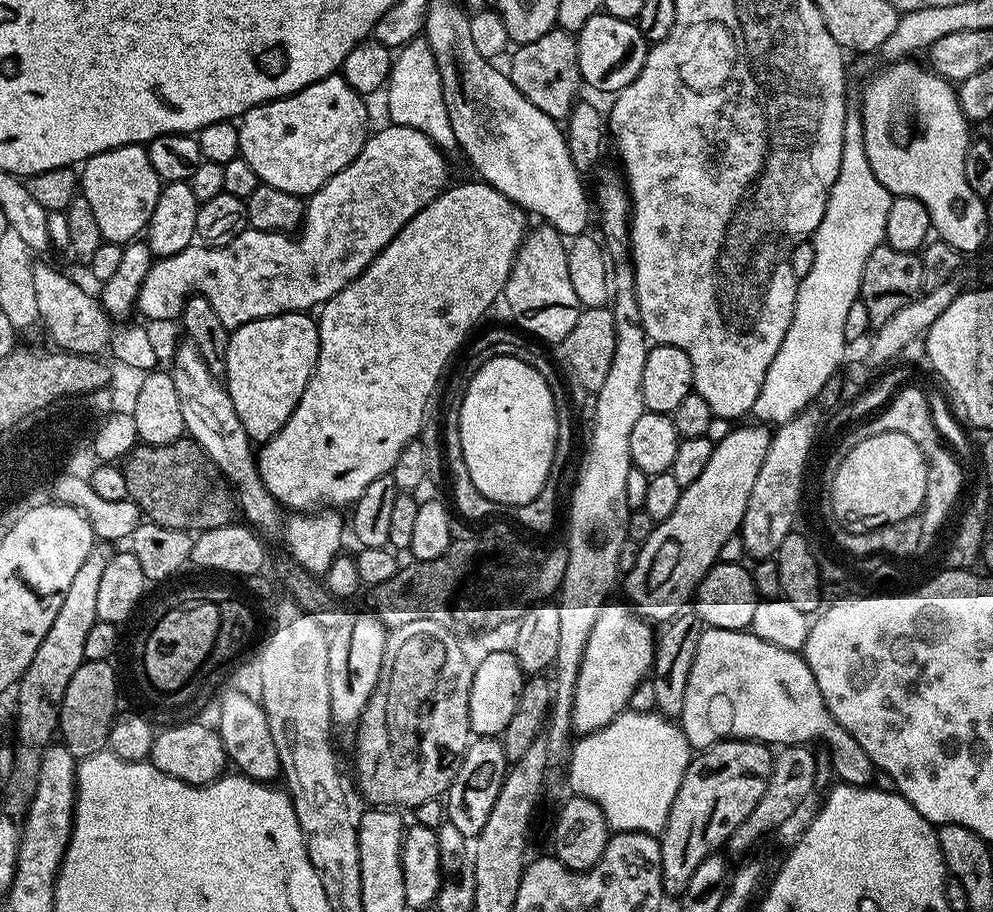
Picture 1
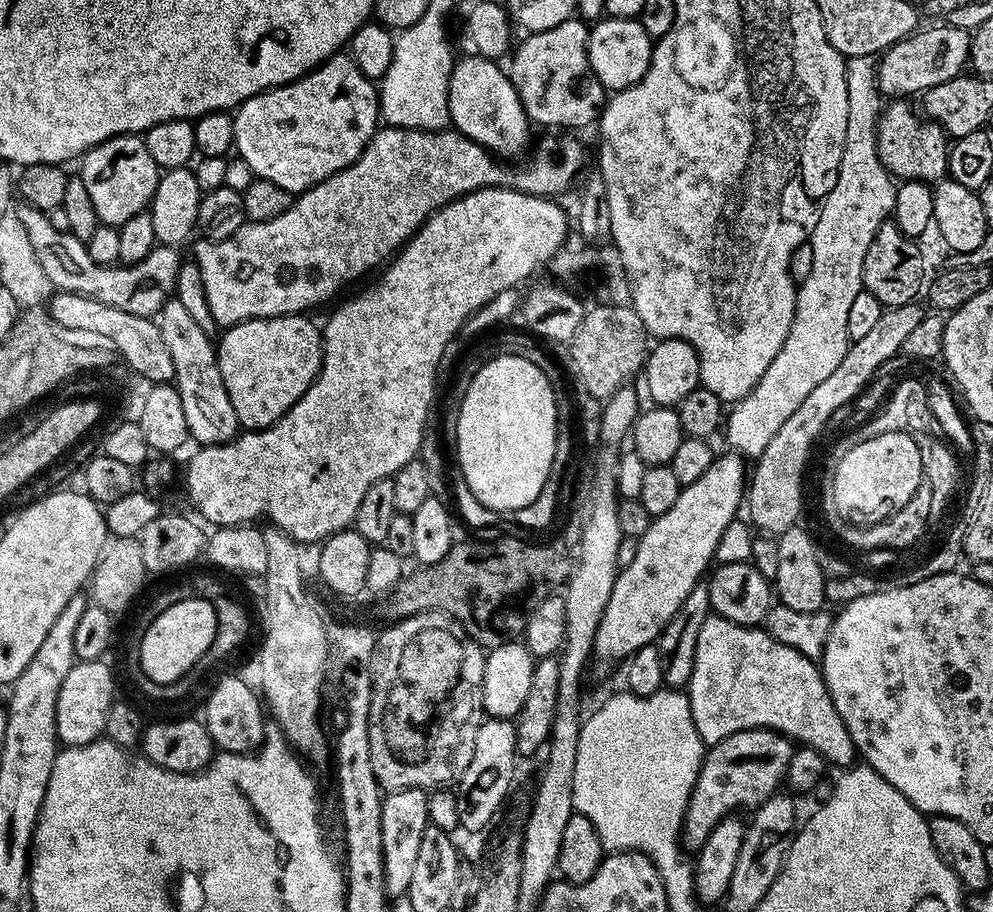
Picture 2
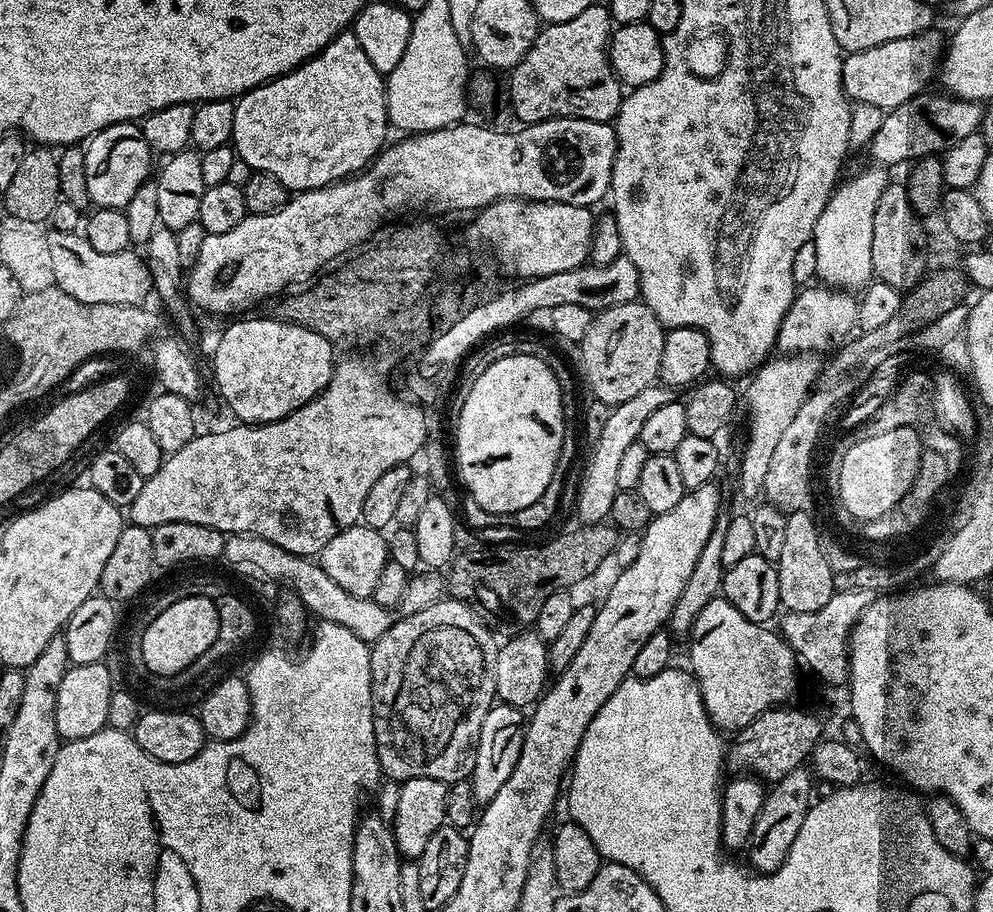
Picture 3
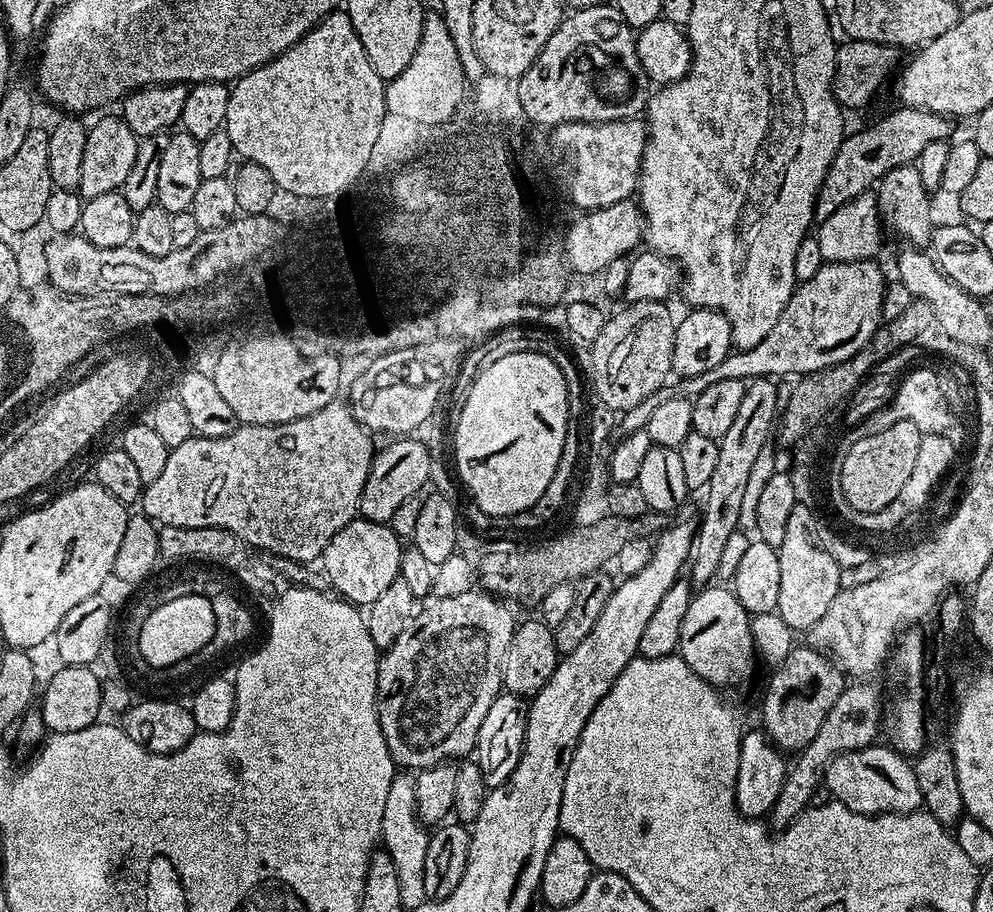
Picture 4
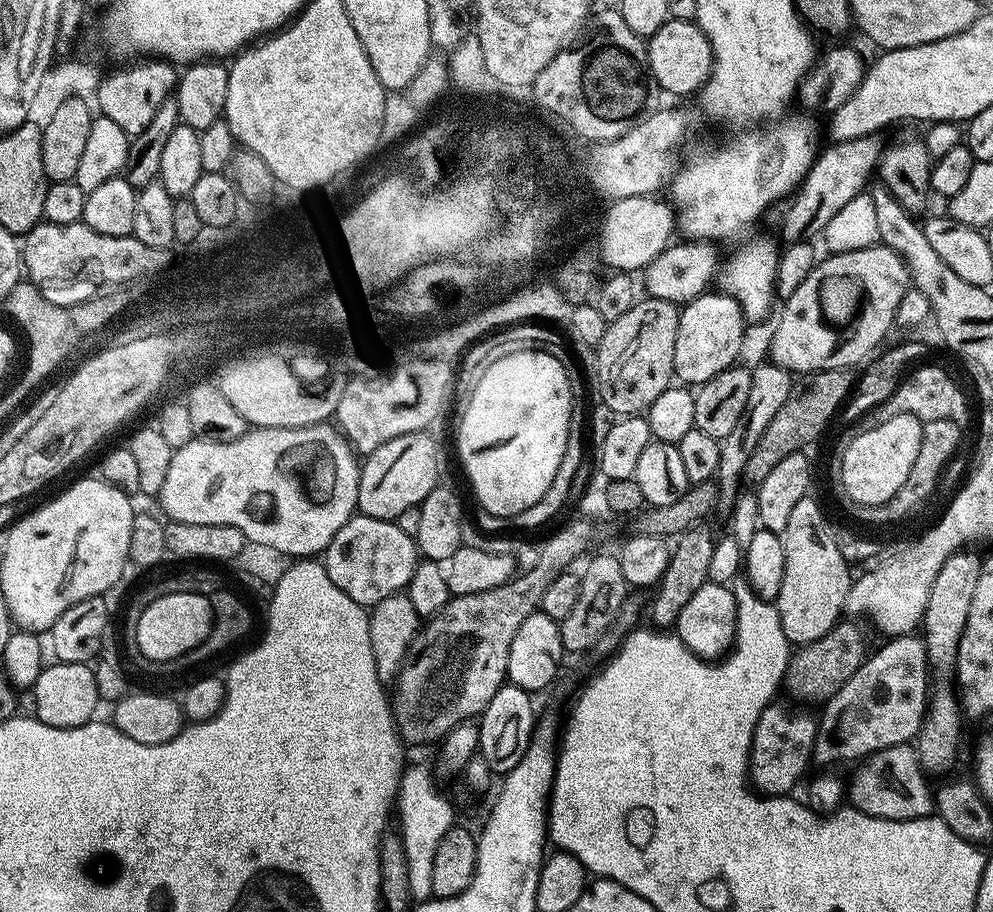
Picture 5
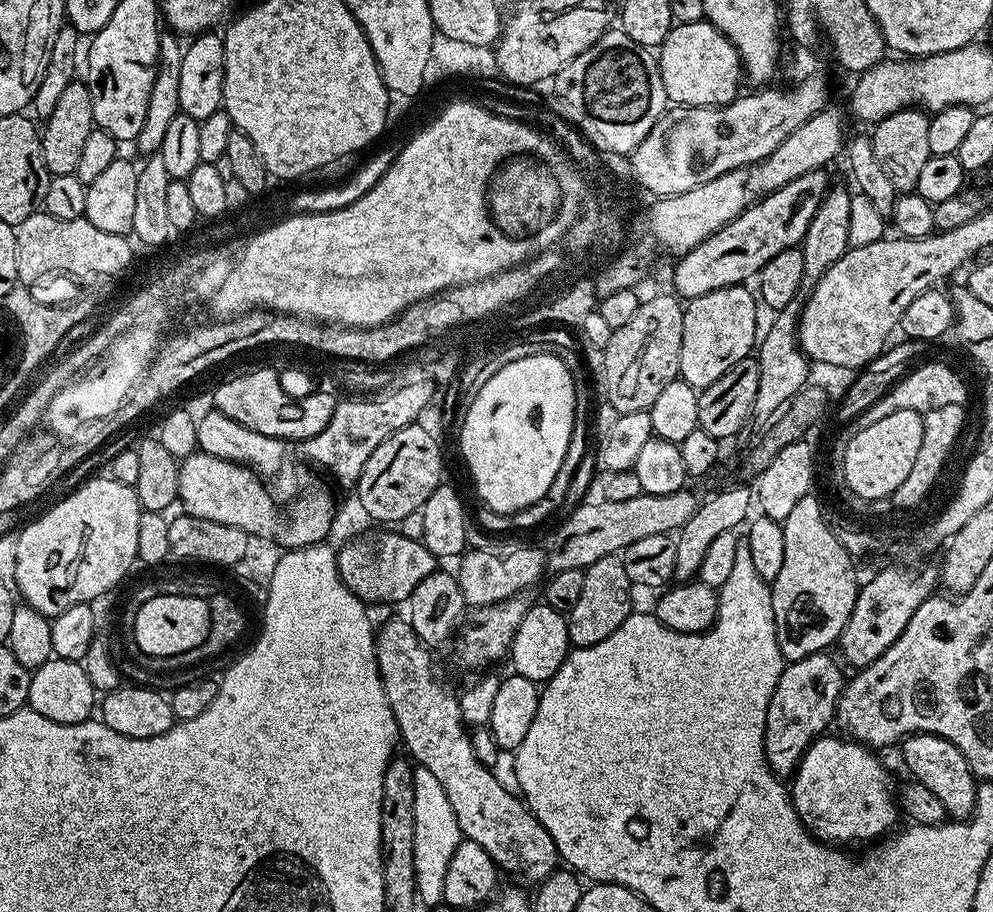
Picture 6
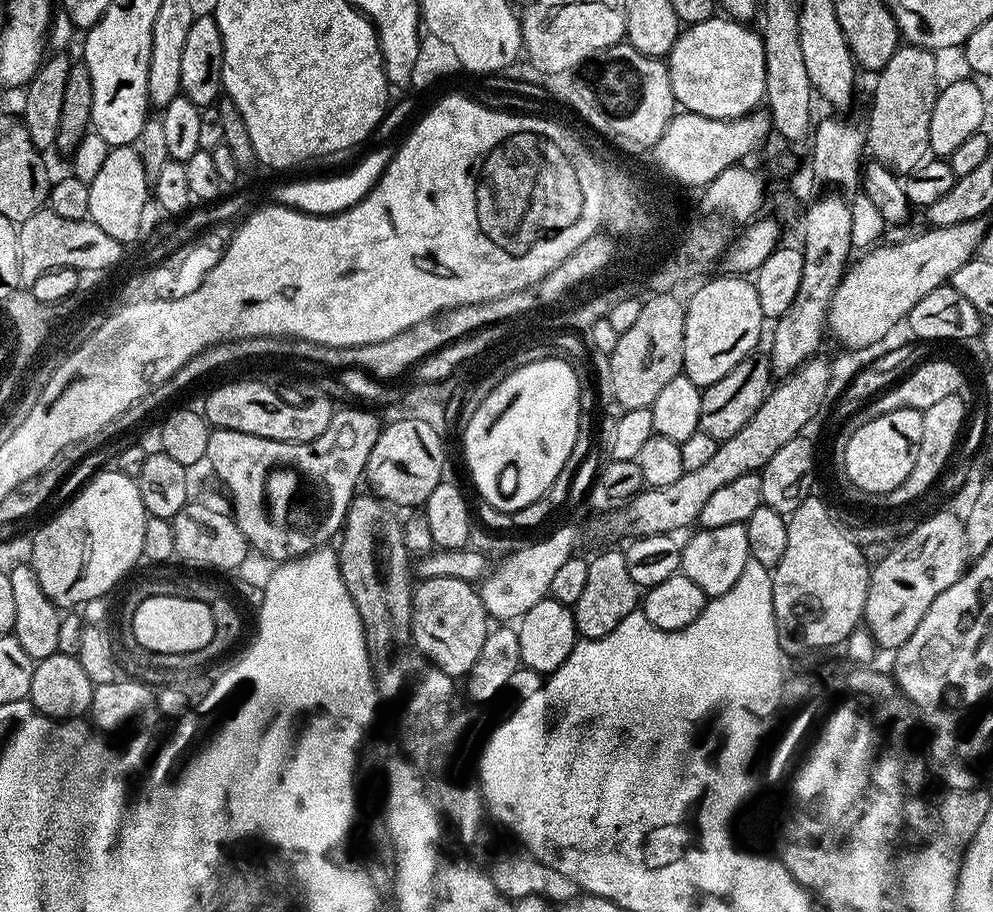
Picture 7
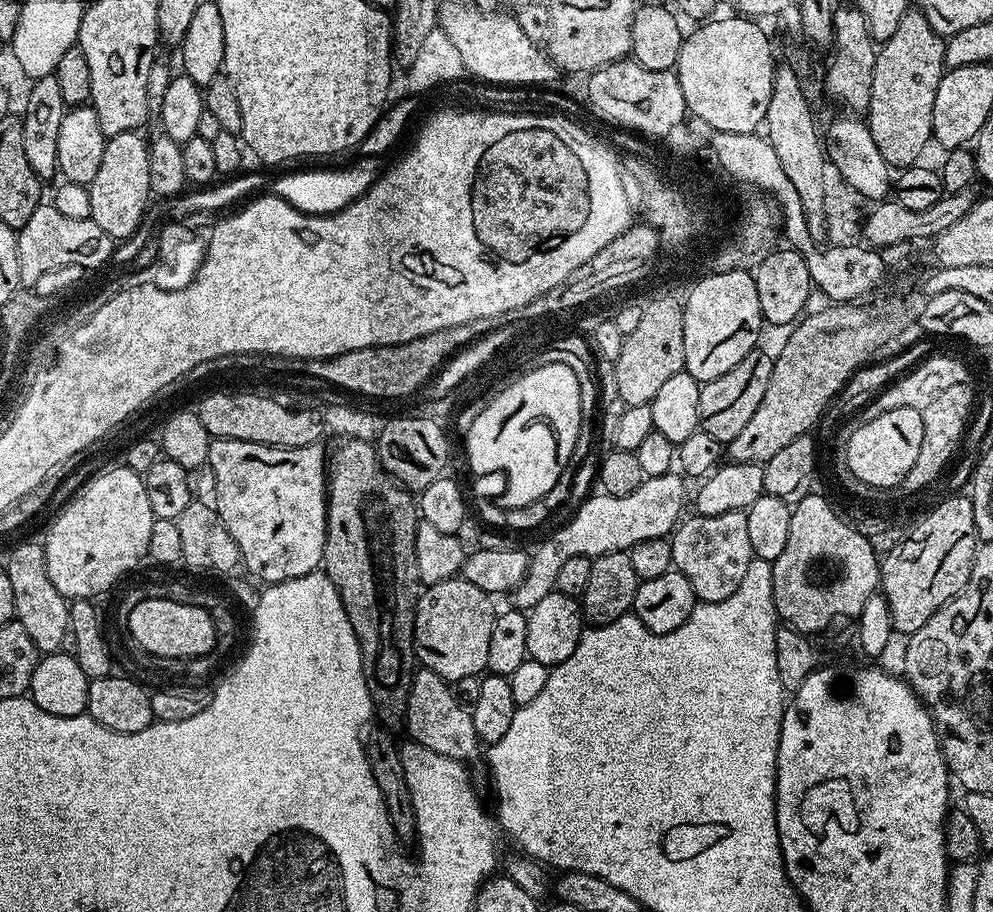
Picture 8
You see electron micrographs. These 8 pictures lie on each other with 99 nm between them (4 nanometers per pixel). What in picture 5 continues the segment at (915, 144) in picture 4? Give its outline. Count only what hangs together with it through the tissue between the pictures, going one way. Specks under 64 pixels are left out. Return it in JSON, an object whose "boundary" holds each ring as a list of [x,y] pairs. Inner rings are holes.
{"boundary":[[[874,135],[854,138],[841,144],[832,142],[825,152],[823,149],[819,153],[806,178],[791,197],[792,205],[784,212],[785,241],[795,242],[808,234],[804,232],[823,233],[830,218],[834,218],[834,214],[838,214],[838,210],[842,210],[850,198],[861,195],[869,187],[882,155],[880,139],[879,135]]]}

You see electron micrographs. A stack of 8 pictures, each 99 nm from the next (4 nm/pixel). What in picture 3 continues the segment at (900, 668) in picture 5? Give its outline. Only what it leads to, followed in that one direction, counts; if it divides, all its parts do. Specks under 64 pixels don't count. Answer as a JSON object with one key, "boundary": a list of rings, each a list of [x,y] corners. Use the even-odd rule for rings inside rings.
{"boundary":[[[801,766],[790,770],[790,774],[775,781],[765,791],[762,810],[758,810],[758,818],[754,822],[754,830],[746,849],[746,864],[753,873],[776,872],[790,854],[790,846],[794,846],[794,838],[798,838],[798,830],[802,830],[802,822],[806,822],[806,814],[814,800],[812,784],[814,785],[813,773]]]}

